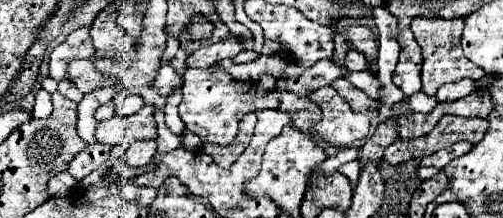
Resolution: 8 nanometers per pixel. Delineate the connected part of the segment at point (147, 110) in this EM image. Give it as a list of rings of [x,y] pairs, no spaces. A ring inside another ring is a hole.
[[[144,105],[133,116],[115,116],[111,120],[97,124],[97,142],[109,146],[131,146],[139,138],[155,138],[155,118],[153,108]],[[121,120],[121,122],[119,122]]]

